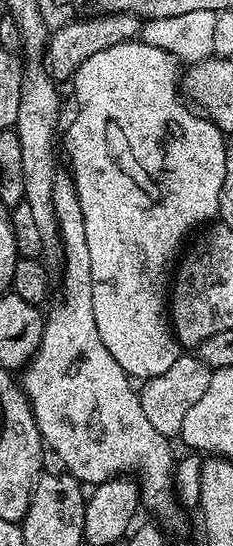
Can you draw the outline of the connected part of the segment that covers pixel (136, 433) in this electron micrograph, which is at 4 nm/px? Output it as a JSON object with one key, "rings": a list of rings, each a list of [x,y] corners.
{"rings":[[[54,173],[53,206],[59,253],[65,256],[65,262],[61,265],[61,294],[57,302],[55,297],[48,306],[49,313],[47,309],[44,314],[43,337],[35,355],[20,374],[19,384],[25,390],[25,398],[37,420],[42,442],[48,448],[50,445],[54,455],[65,464],[62,465],[64,472],[85,487],[101,485],[104,481],[112,481],[122,475],[132,475],[141,490],[141,505],[149,508],[166,530],[177,529],[184,523],[185,517],[181,514],[183,506],[173,483],[175,456],[169,446],[172,445],[170,438],[155,431],[155,426],[143,412],[140,392],[129,374],[123,371],[123,367],[111,359],[111,351],[103,347],[103,339],[99,339],[99,327],[95,327],[95,311],[91,307],[91,251],[87,247],[87,226],[83,223],[83,207],[79,207],[79,195],[72,173]]]}

